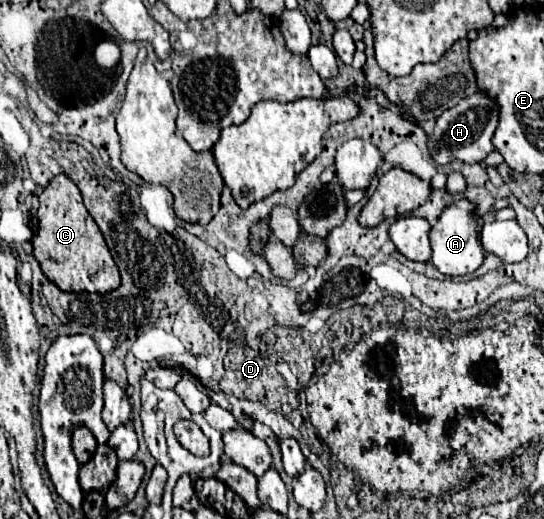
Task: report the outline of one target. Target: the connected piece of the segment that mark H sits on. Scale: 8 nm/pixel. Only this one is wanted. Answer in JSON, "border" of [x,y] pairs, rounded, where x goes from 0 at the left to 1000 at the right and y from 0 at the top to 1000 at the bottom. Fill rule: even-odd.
{"border":[[[873,177],[869,185],[851,189],[840,204],[818,212],[800,235],[800,250],[789,262],[789,289],[796,308],[803,316],[822,316],[833,304],[862,316],[888,312],[892,301],[910,285],[903,270],[914,247],[914,231],[914,197],[895,177]]]}

